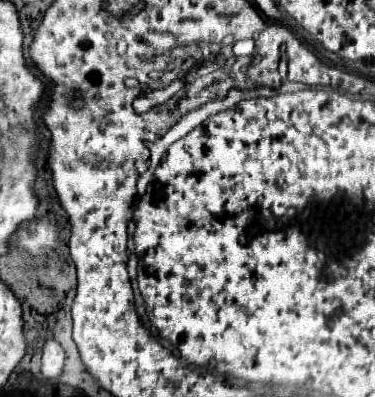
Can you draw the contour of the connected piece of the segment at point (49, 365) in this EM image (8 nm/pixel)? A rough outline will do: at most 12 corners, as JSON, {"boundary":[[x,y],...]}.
{"boundary":[[45,340],[41,374],[57,378],[63,370],[63,348]]}

